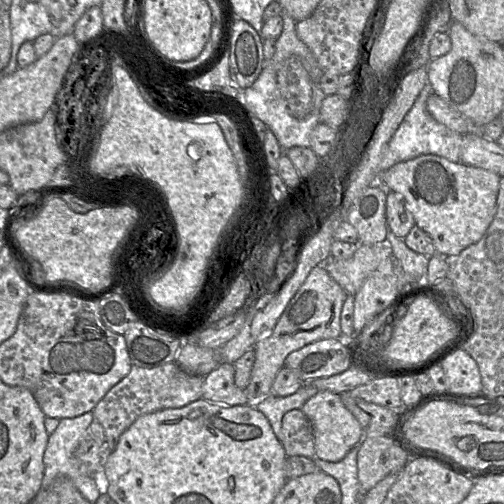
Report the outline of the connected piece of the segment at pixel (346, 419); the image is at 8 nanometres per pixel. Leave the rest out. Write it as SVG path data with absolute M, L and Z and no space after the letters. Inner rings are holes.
M319 390L301 408L309 419L314 435L315 455L328 462L341 461L359 441L362 427L358 420L343 404L340 394Z

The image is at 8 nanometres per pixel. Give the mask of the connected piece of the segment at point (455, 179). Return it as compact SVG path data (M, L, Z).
M421 155L399 162L381 174L381 185L403 195L407 209L413 214L416 226L433 240L439 255L455 256L477 243L486 233L497 212L497 197L501 176L489 170L463 163L453 163L437 155Z

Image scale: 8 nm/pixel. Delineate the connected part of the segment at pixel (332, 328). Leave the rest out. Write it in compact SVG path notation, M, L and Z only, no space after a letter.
M324 263L318 264L310 271L304 283L300 286L296 294L287 304L275 327L273 328L272 333L256 342L253 347L255 352L255 361L251 371L249 383L245 388L248 402L256 402L263 399L267 395L271 395L270 392L273 381L279 370L284 366L286 357L291 352L296 351L314 341L329 338L339 338L341 336L342 331L340 325L340 316L347 295L348 294L344 291L344 289L325 270Z

